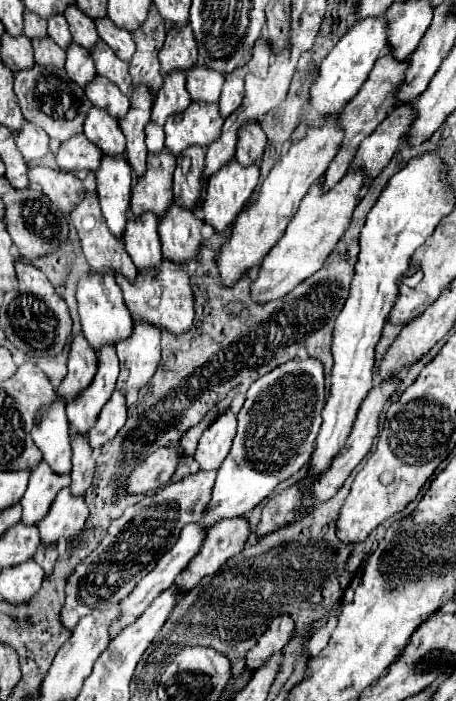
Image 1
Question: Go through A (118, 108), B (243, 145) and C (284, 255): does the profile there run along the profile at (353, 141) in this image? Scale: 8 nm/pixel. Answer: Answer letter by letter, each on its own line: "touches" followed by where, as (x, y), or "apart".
A: apart
B: apart
C: touches (335, 183)

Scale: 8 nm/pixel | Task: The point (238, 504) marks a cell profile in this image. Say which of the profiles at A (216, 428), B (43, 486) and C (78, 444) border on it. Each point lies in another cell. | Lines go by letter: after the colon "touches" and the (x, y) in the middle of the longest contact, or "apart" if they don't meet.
A: touches (231, 443)
B: apart
C: apart

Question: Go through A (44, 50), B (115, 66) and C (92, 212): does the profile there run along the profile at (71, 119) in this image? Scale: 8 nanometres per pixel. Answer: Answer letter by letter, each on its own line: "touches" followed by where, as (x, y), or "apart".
A: touches (49, 65)
B: apart
C: apart

